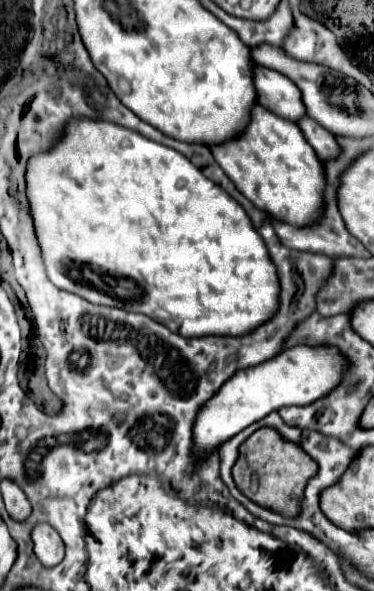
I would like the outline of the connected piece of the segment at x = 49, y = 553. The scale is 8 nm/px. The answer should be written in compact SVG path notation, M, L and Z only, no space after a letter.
M37 523L35 531L31 531L31 539L35 545L35 555L43 565L57 565L63 559L65 545L59 533L49 523Z

